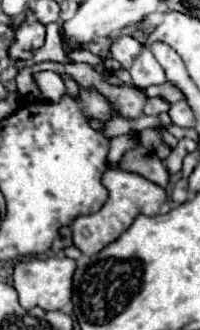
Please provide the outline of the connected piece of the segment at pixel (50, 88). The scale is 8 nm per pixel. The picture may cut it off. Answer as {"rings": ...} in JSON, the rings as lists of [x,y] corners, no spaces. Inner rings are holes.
{"rings":[[[41,72],[41,74],[37,74],[37,76],[35,76],[35,82],[37,82],[41,94],[43,94],[47,100],[51,100],[51,102],[61,100],[61,98],[65,96],[65,92],[67,92],[61,76],[57,76],[57,74],[53,74],[53,72]]]}

